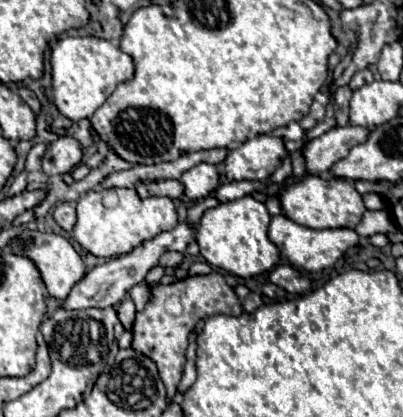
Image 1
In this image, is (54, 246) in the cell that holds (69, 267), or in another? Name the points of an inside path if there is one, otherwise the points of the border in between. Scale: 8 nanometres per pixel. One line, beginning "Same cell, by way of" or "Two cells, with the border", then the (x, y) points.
Same cell, by way of (64, 256)

